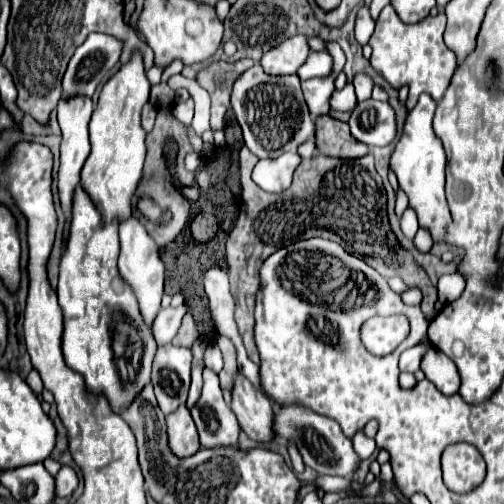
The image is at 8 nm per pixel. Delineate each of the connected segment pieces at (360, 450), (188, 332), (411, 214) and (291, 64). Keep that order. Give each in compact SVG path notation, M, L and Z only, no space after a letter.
M358 432L352 436L352 444L354 444L354 450L356 454L360 454L360 458L370 458L376 450L376 442L372 438L366 438L364 432Z
M188 312L188 314L184 316L184 320L182 320L180 332L178 332L176 338L174 338L174 344L176 344L176 346L188 346L188 348L190 348L194 340L196 340L196 324L194 324L192 314Z
M410 206L406 208L406 212L404 212L402 218L400 218L400 224L402 224L402 230L404 230L406 236L410 236L410 238L416 236L416 230L418 230L418 216L416 216L414 208L410 208Z
M292 36L292 38L288 38L288 42L272 48L268 54L264 54L260 64L272 76L288 76L288 74L296 74L296 70L308 60L308 54L310 54L308 38Z

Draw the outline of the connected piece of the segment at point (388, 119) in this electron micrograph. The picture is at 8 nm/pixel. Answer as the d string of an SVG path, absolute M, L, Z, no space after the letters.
M368 98L350 114L352 136L368 146L388 146L396 138L396 112L388 102Z

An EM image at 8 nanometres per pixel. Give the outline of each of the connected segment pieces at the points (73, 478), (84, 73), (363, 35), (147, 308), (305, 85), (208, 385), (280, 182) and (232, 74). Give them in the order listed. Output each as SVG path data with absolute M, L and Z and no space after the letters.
M62 466L60 472L56 474L56 496L64 498L64 496L70 496L80 484L80 478L76 474L74 468L70 466Z
M90 34L86 42L76 48L68 64L64 74L64 96L92 96L96 86L120 62L122 48L124 42L110 34Z
M364 4L364 8L358 10L358 18L356 18L356 40L364 46L370 36L374 32L374 18L368 12L368 6Z
M130 216L130 218L126 218L120 224L120 258L118 258L118 270L120 270L122 278L136 290L136 296L138 296L144 320L148 324L152 324L154 316L160 310L160 300L162 300L162 294L164 294L166 268L164 268L164 262L160 260L160 250L158 250L156 242L150 238L150 234L146 232L144 224L136 216Z
M332 76L318 78L318 80L306 80L306 82L302 82L302 90L304 90L304 98L308 102L312 118L318 118L318 116L324 116L330 112L328 98L334 92Z
M204 368L204 390L200 402L196 402L192 408L192 418L198 426L202 448L238 444L238 420L232 408L224 402L222 390L218 386L218 374L210 368Z
M288 152L288 154L282 154L278 158L258 160L258 164L252 172L252 180L264 192L282 194L286 188L290 188L292 174L300 162L302 162L302 158L296 152Z
M238 60L238 62L212 62L208 68L198 72L196 82L208 90L210 98L212 98L212 116L210 116L210 124L212 130L224 130L224 122L226 122L226 112L230 108L230 94L232 94L232 86L236 82L236 78L252 68L254 62L252 60Z

